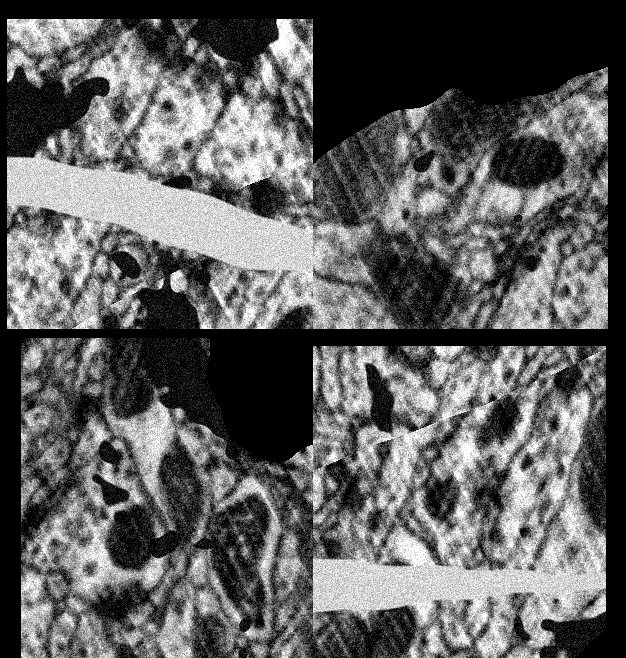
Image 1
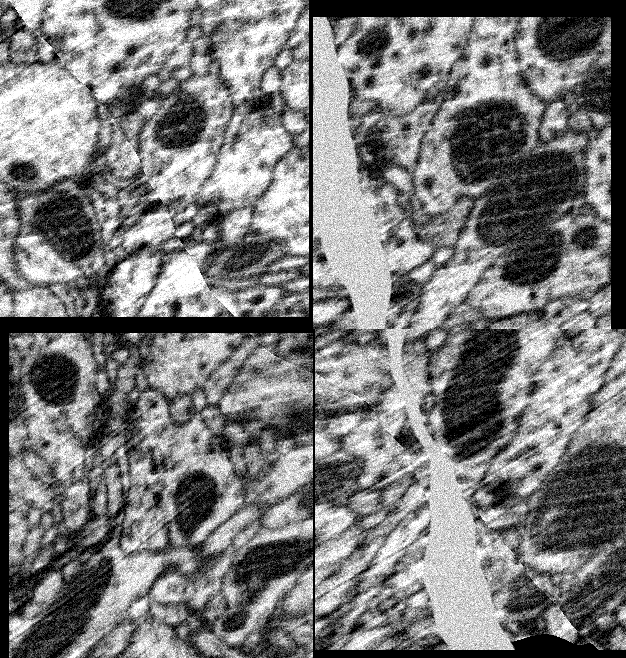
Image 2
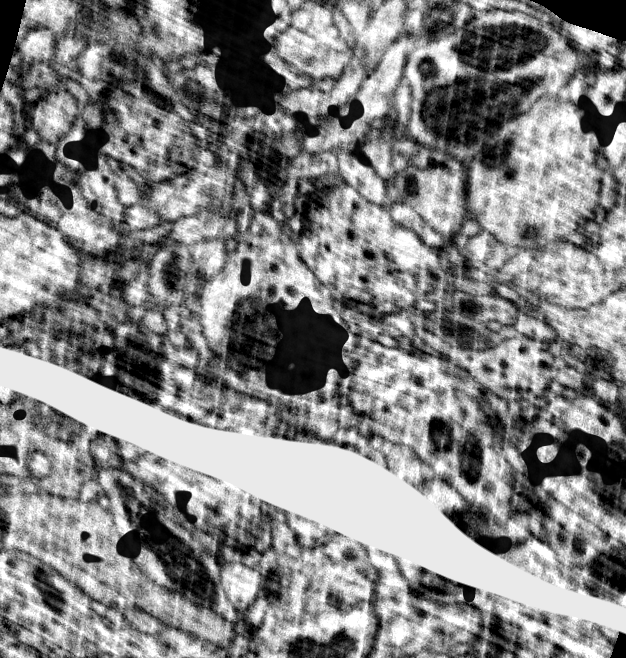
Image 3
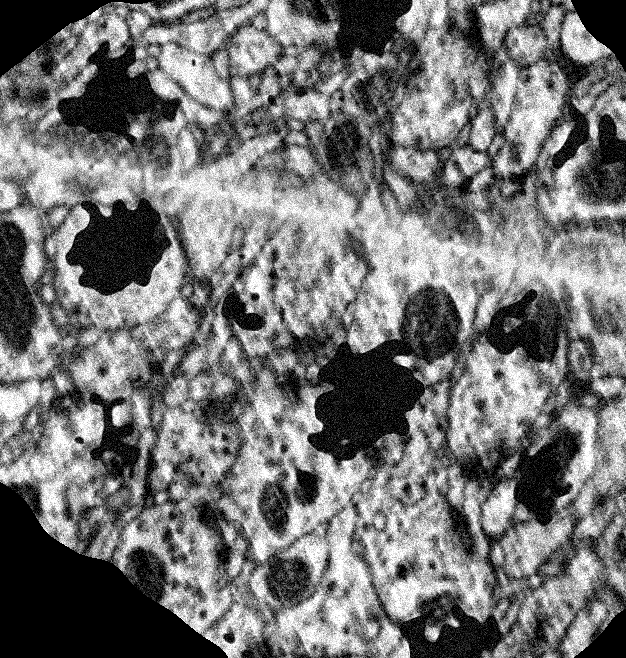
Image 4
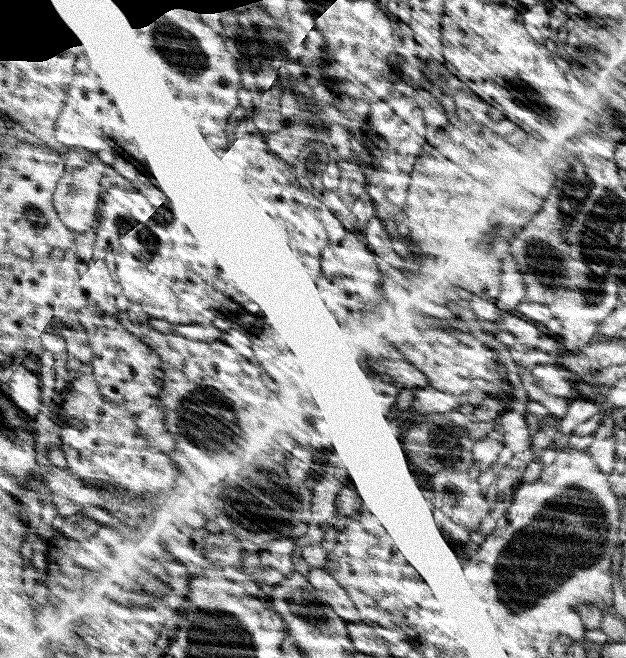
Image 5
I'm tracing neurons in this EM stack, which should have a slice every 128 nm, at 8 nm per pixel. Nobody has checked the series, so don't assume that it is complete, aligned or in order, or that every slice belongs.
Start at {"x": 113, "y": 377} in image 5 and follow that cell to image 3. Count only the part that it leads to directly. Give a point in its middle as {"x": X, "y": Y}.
{"x": 311, "y": 528}

